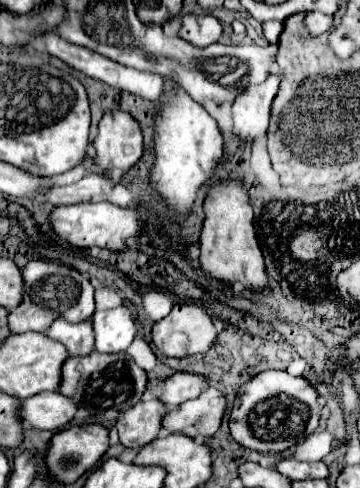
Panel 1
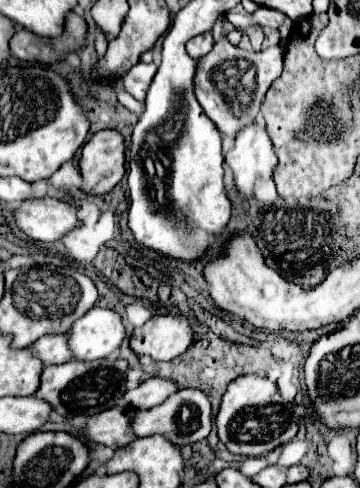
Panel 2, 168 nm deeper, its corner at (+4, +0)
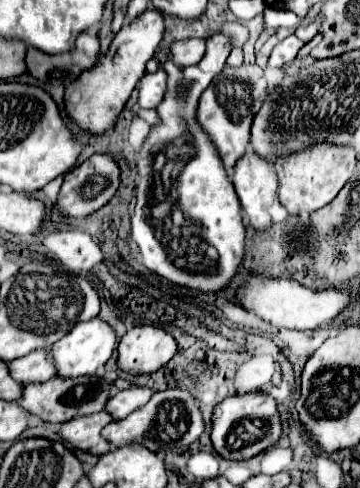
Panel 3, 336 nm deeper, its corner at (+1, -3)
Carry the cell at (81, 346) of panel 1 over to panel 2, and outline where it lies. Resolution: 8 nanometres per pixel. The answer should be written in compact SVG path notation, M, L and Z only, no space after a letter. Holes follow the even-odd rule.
M67 334L43 336L35 344L31 344L31 352L35 352L35 356L39 356L45 366L65 364L71 360L71 350L67 348Z

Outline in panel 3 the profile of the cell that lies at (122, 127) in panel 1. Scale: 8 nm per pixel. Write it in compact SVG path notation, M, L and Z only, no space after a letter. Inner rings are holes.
M96 153L90 159L86 159L82 165L72 169L64 175L64 185L58 193L58 207L64 215L70 217L86 217L94 211L98 211L102 205L106 205L120 185L120 167L116 159L110 153Z

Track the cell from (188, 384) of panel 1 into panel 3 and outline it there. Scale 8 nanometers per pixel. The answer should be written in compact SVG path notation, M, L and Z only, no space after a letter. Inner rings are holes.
M130 387L130 389L124 389L124 391L116 393L116 395L110 399L106 411L108 411L114 419L124 419L124 417L128 417L132 411L144 407L144 405L150 401L152 395L154 395L154 391L148 389L148 387Z

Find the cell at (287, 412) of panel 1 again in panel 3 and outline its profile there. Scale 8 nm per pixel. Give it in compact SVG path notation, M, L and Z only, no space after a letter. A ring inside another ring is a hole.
M244 393L226 397L212 415L212 445L218 455L226 459L252 459L262 451L274 447L282 435L280 411L272 395L268 393Z

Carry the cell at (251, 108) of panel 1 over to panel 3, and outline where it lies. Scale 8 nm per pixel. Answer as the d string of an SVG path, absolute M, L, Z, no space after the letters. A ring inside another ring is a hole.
M248 147L246 155L242 155L234 167L232 183L248 223L258 231L268 229L272 223L268 209L276 201L278 189L278 175L274 167Z

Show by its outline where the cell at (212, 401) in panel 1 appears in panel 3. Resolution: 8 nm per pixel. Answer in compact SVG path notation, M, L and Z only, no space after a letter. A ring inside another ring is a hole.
M166 389L160 393L154 393L150 403L146 407L140 407L138 411L130 413L122 421L112 421L102 435L116 447L122 447L126 443L140 443L156 453L168 453L176 447L190 445L200 439L204 433L204 417L202 411L190 391L184 389Z

